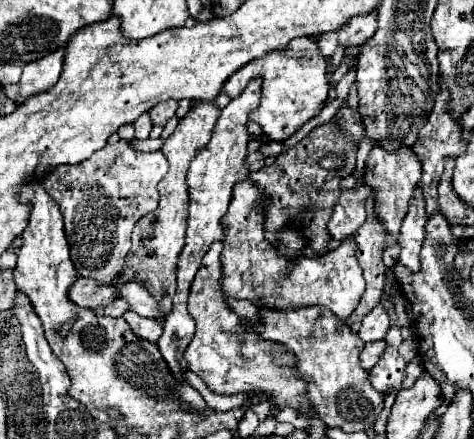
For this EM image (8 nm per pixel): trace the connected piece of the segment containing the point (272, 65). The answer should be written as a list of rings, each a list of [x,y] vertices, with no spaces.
[[[314,49],[314,63],[278,53],[254,59],[246,63],[240,71],[236,71],[230,79],[226,79],[226,83],[222,85],[222,93],[226,93],[230,99],[236,99],[246,89],[246,83],[250,83],[252,79],[262,79],[262,89],[260,89],[262,97],[260,97],[260,107],[250,113],[250,121],[256,121],[272,141],[282,141],[290,137],[308,119],[318,115],[328,97],[326,59],[316,49]]]

